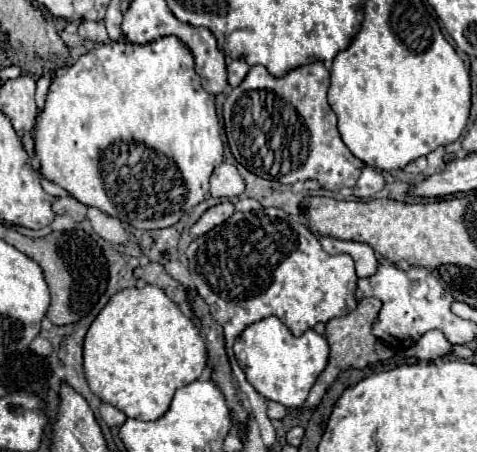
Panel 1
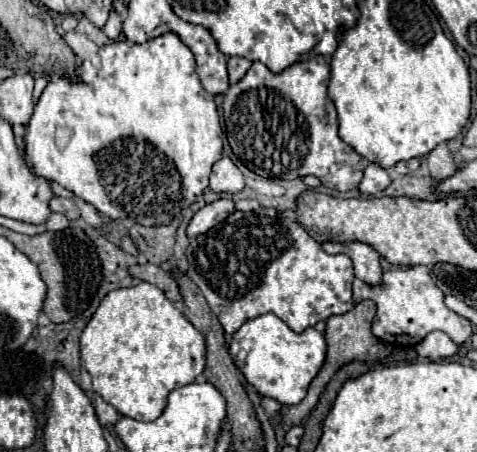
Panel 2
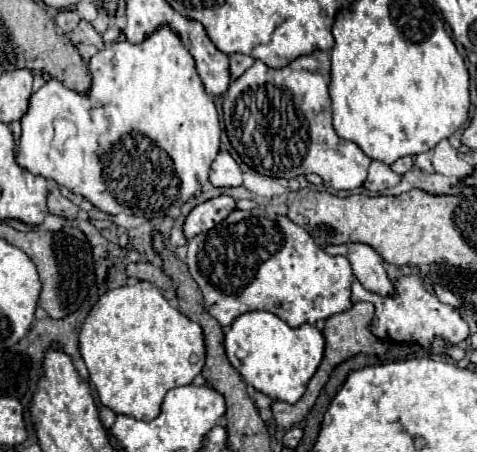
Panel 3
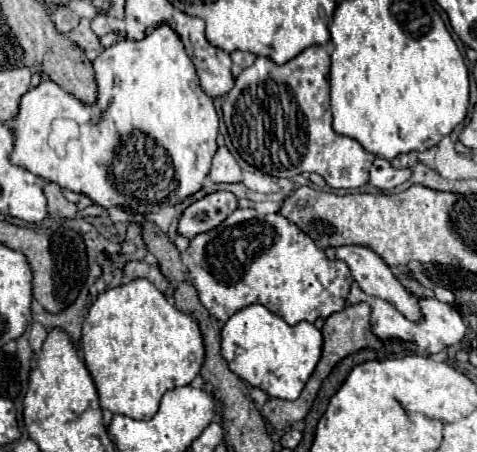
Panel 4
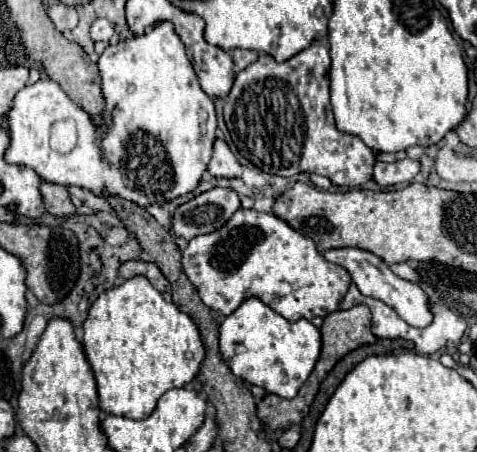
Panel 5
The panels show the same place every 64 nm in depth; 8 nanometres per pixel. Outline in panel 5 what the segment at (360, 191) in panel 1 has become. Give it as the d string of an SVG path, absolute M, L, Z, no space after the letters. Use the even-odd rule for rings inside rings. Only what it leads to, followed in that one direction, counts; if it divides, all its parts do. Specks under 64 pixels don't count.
M412 158L396 160L392 164L376 162L374 166L374 180L380 186L394 186L394 184L408 184L420 172L420 162Z

